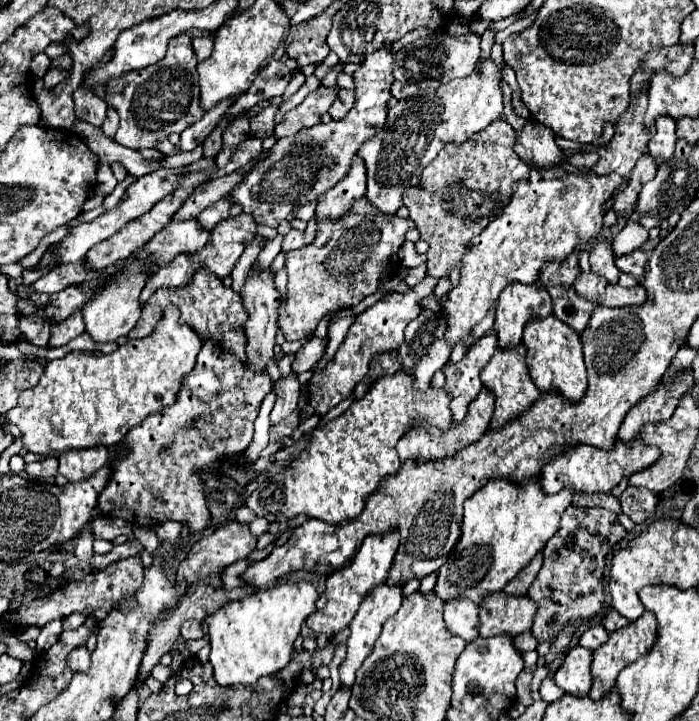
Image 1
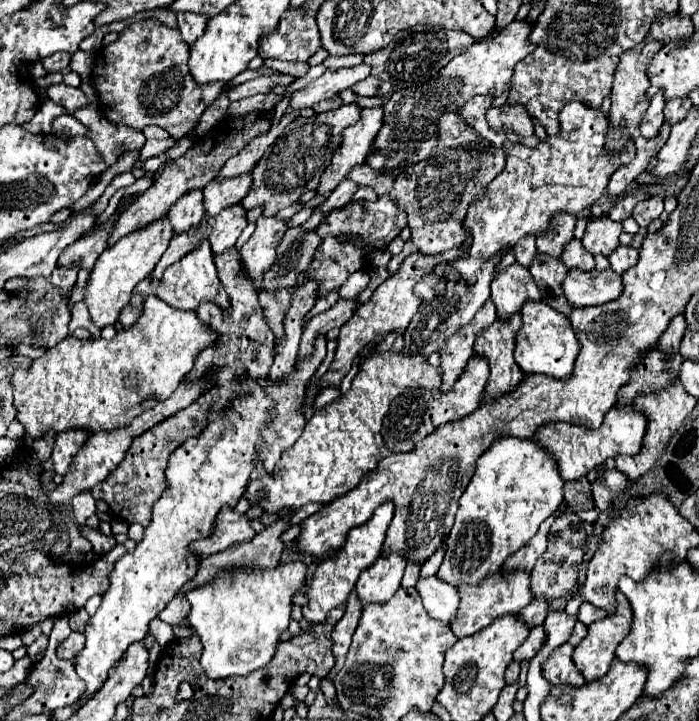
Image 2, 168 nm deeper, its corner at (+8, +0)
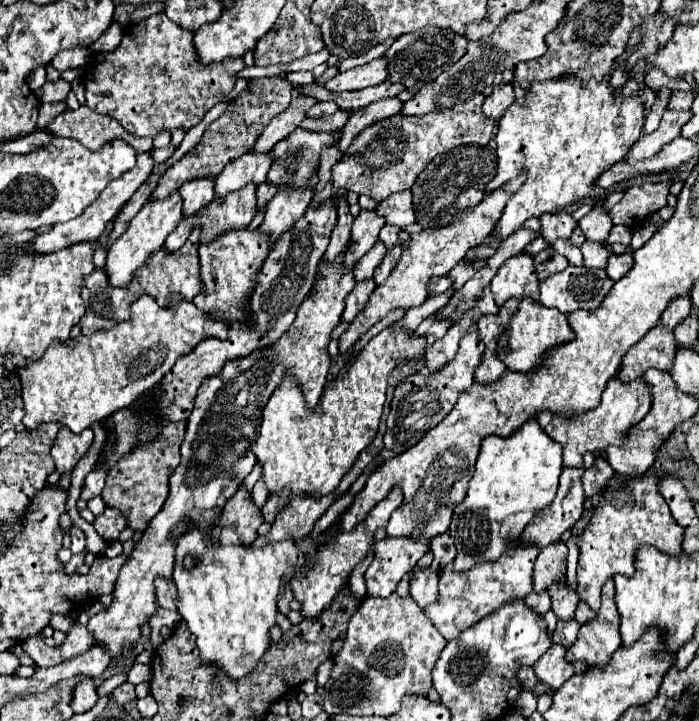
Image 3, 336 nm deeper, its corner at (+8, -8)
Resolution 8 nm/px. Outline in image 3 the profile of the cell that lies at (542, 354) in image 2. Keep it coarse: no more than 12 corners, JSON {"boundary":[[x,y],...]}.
{"boundary":[[522,299],[496,353],[510,371],[534,373],[572,341],[568,319]]}

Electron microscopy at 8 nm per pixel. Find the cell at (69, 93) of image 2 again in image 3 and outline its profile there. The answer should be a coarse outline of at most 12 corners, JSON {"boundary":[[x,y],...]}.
{"boundary":[[46,83],[36,91],[42,103],[66,101],[70,83]]}

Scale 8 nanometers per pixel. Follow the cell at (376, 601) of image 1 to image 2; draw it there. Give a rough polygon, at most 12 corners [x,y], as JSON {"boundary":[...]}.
{"boundary":[[380,555],[356,583],[364,605],[400,589],[406,561]]}

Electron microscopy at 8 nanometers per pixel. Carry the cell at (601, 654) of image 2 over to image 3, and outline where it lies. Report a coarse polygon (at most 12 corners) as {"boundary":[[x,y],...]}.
{"boundary":[[614,581],[602,607],[580,627],[568,661],[604,667],[620,643]]}

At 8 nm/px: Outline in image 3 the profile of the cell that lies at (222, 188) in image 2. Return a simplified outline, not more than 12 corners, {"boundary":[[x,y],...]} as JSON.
{"boundary":[[246,153],[216,179],[216,199],[248,183],[260,185],[270,155]]}

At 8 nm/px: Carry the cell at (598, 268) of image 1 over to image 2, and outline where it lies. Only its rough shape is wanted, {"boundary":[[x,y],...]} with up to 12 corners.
{"boundary":[[608,217],[588,223],[582,243],[608,257],[620,245],[620,223]]}

